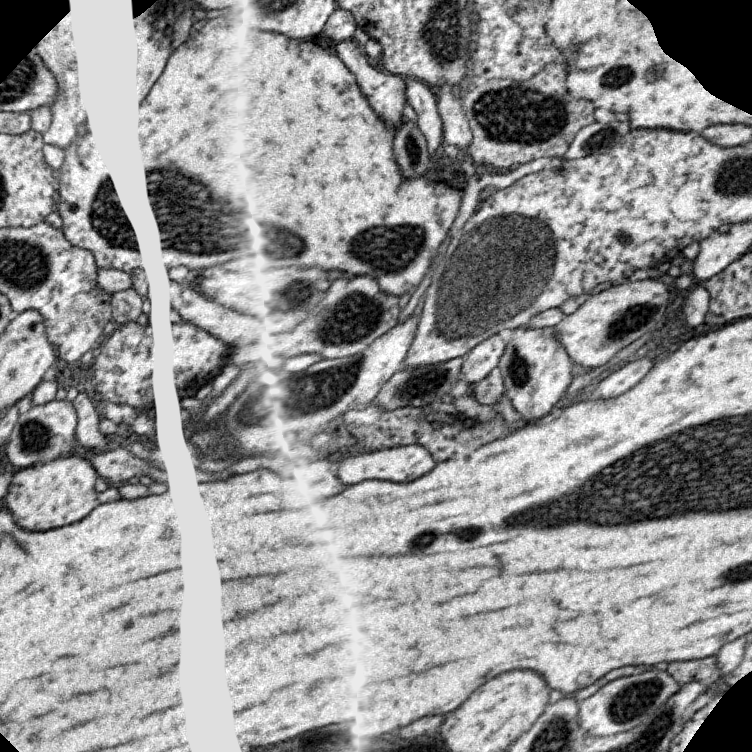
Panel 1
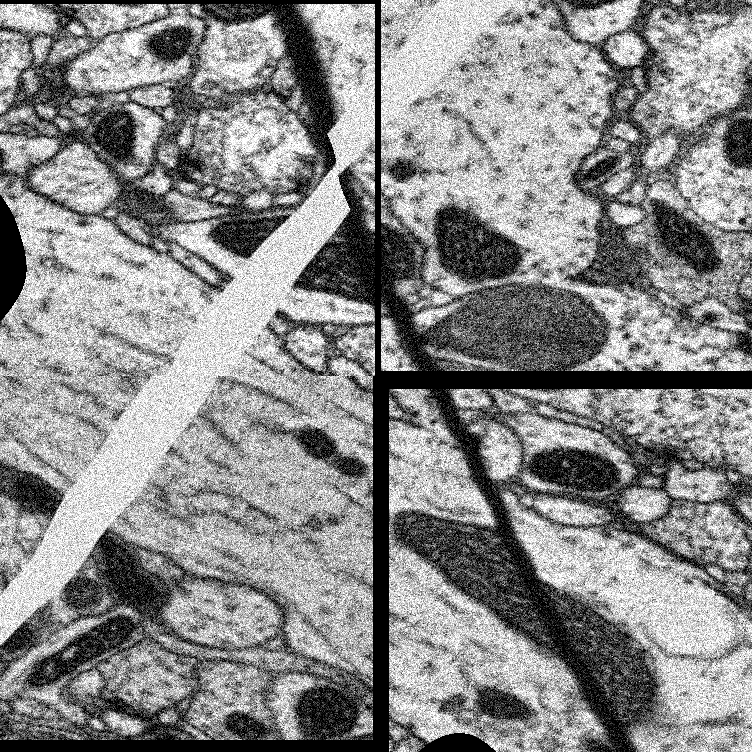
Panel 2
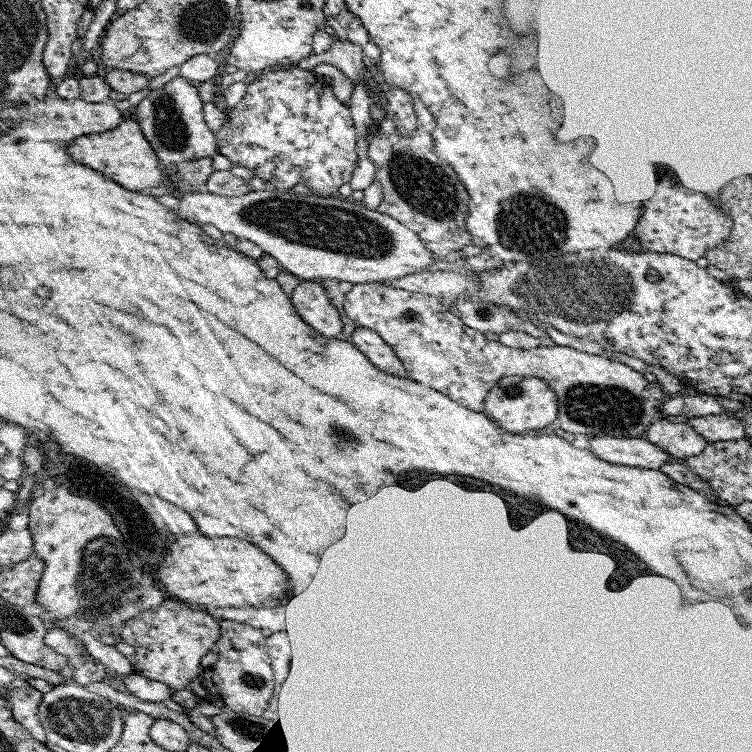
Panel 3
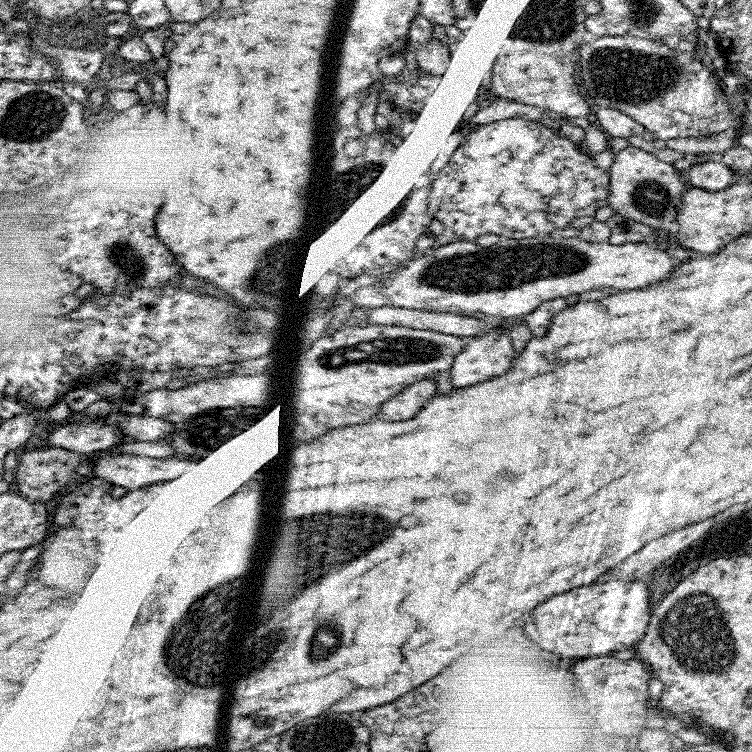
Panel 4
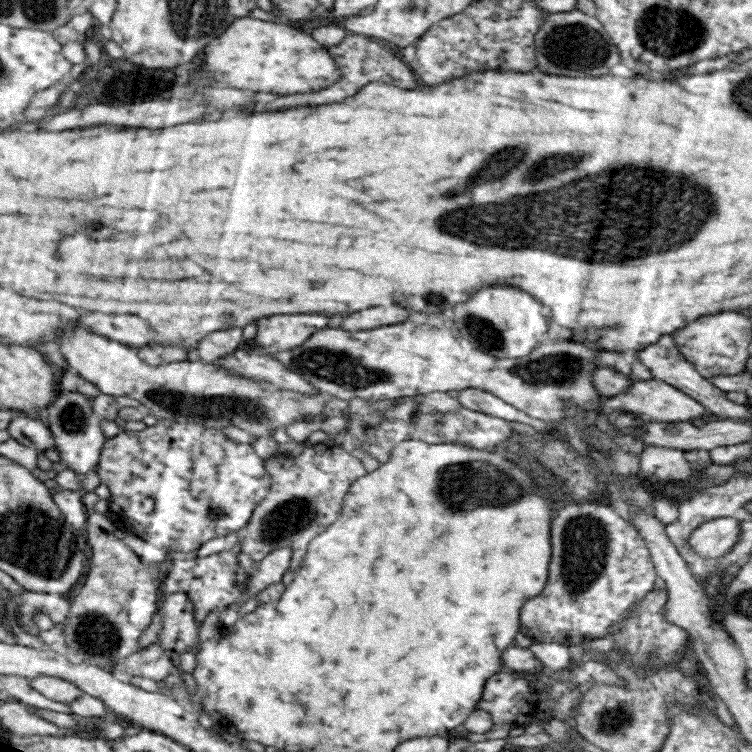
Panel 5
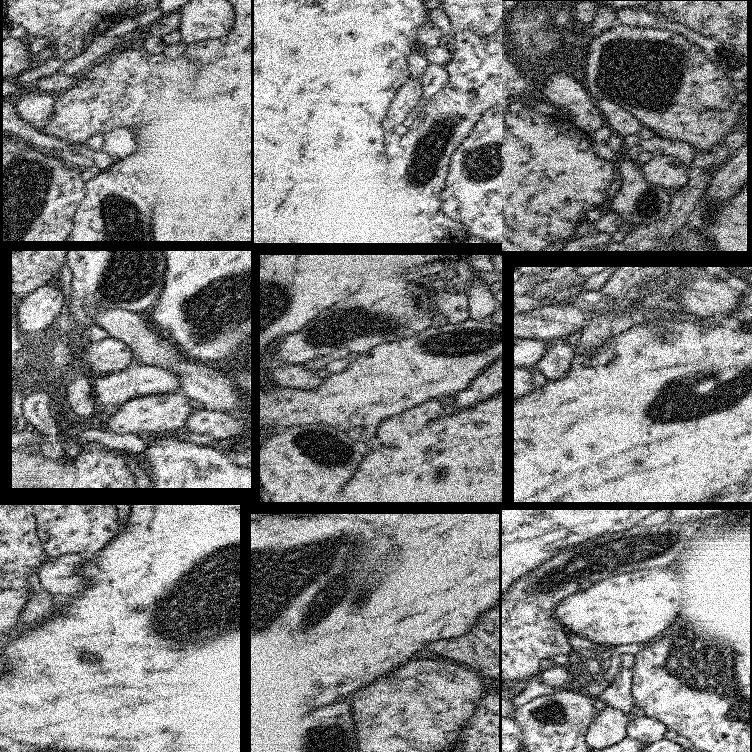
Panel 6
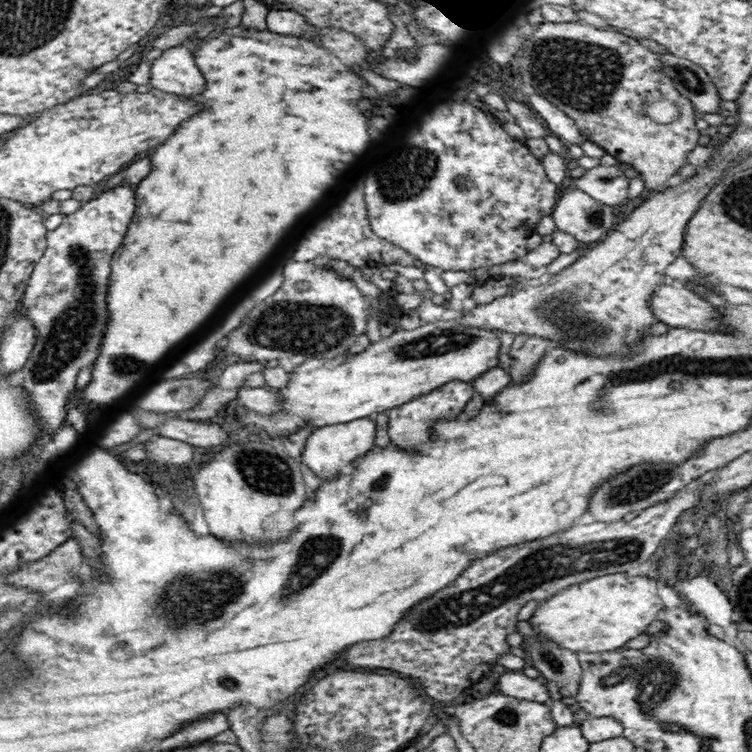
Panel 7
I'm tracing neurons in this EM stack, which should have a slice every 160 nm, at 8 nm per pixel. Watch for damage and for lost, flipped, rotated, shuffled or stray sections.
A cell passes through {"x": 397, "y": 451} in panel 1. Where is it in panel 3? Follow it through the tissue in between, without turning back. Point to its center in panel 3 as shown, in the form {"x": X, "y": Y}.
{"x": 369, "y": 343}

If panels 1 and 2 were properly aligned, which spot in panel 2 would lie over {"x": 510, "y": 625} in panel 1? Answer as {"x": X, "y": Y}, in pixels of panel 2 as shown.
{"x": 315, "y": 564}

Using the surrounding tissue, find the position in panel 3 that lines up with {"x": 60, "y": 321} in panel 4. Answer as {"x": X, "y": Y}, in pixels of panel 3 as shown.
{"x": 727, "y": 311}

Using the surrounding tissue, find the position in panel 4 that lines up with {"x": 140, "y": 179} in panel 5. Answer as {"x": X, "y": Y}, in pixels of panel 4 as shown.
{"x": 693, "y": 459}

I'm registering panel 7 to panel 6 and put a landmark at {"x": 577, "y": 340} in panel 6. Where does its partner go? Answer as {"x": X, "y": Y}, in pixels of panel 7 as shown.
{"x": 507, "y": 338}

